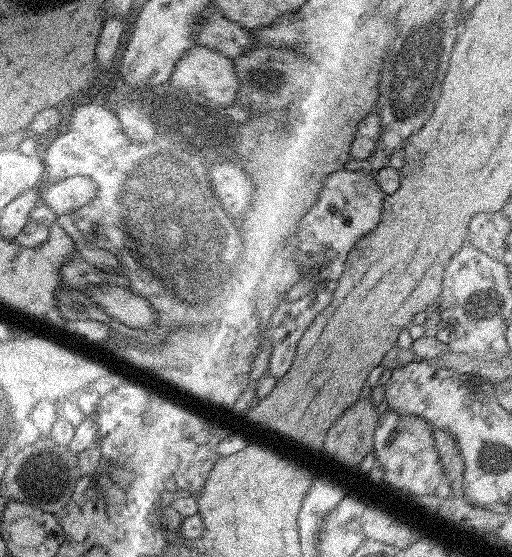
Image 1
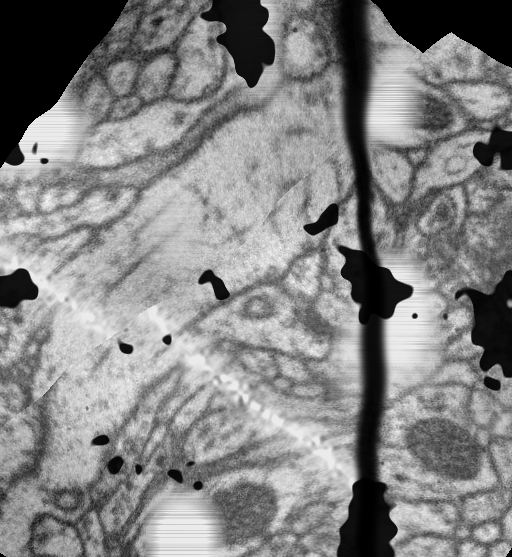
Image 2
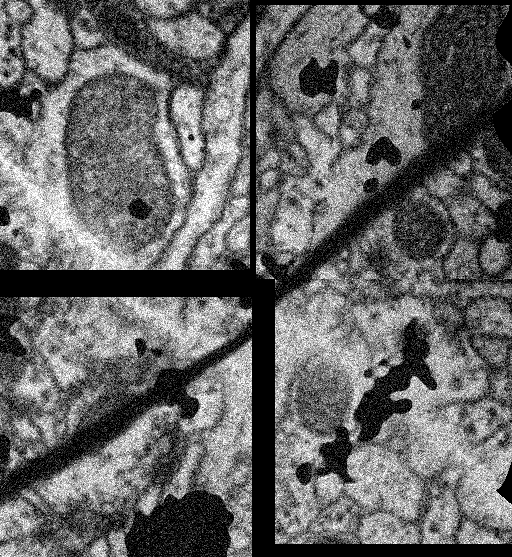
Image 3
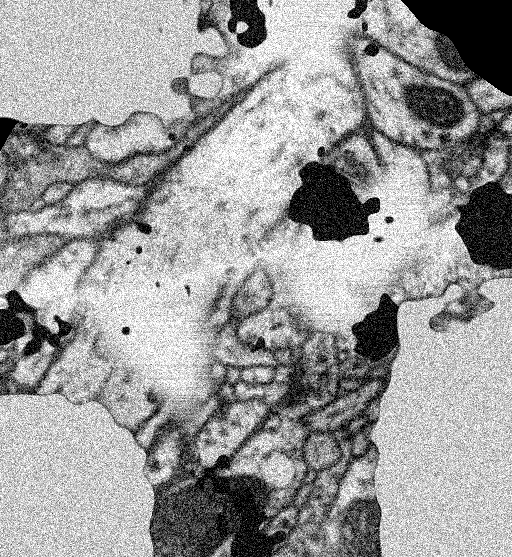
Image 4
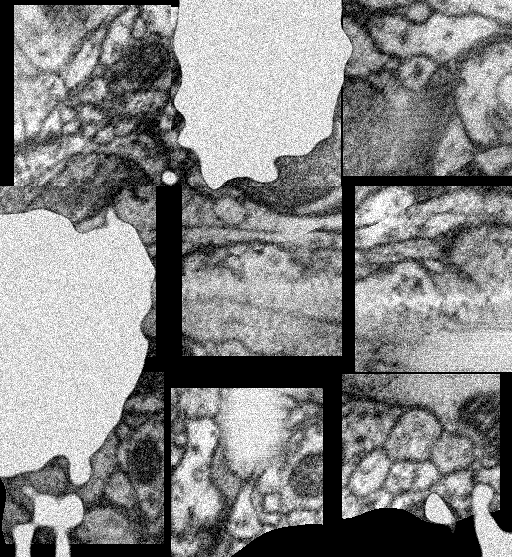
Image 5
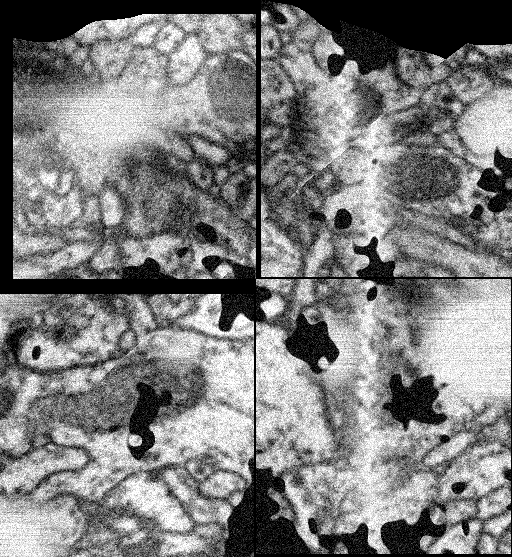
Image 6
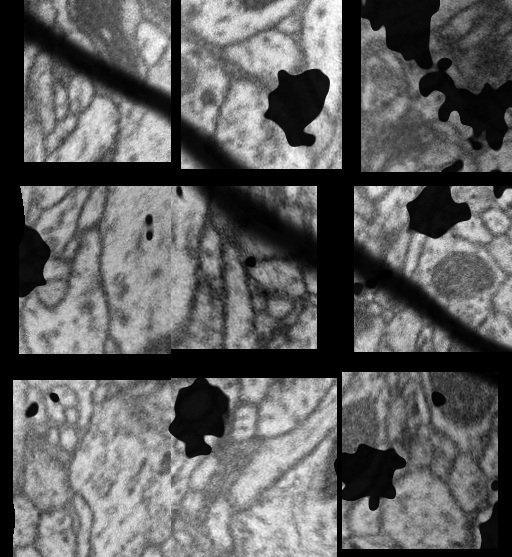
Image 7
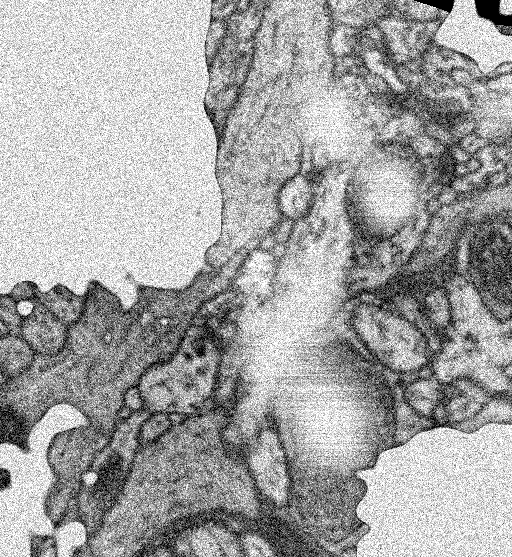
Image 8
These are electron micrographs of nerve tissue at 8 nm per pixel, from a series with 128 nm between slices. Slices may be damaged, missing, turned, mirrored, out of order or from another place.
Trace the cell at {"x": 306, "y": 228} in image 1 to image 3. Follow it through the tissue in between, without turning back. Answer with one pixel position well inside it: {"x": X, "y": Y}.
{"x": 292, "y": 232}

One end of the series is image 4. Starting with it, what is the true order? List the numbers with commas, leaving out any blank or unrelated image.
4, 2, 7, 6, 3, 5, 8, 1

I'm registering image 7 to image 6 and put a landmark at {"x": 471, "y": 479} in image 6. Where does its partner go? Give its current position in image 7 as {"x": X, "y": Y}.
{"x": 55, "y": 537}

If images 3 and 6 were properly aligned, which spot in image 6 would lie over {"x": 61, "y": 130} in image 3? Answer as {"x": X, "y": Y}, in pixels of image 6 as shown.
{"x": 115, "y": 446}

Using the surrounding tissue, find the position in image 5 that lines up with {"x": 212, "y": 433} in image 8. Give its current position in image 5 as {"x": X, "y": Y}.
{"x": 433, "y": 234}

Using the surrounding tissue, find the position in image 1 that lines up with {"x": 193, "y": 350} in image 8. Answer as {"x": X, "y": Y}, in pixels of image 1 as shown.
{"x": 335, "y": 247}

